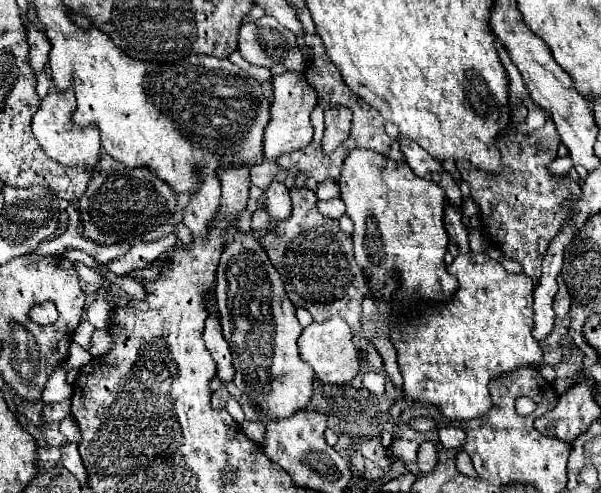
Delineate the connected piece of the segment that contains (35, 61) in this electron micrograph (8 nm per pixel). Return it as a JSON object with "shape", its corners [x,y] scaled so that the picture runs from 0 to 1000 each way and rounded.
{"shape":[[[47,55],[47,87],[50,87],[50,132],[57,152],[67,152],[77,132],[80,132],[80,108],[83,108],[83,87],[73,71],[73,63],[60,59],[60,55]]]}

